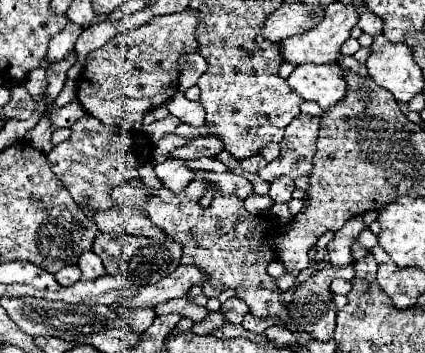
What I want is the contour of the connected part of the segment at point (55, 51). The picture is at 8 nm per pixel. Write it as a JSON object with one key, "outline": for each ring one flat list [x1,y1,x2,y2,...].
{"outline":[[68,22,68,28,64,28,64,30,60,30,60,34,52,36,52,42,48,46,48,60,50,60,50,64,62,60,68,52,74,50,74,44,76,44,76,38,80,36,80,32,82,32,80,26]]}

